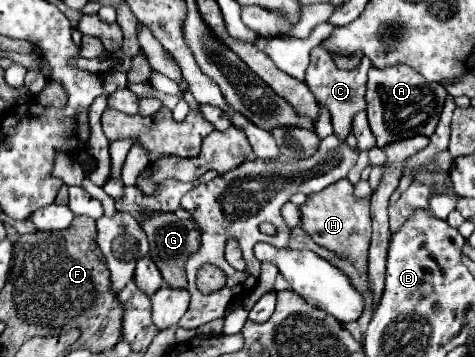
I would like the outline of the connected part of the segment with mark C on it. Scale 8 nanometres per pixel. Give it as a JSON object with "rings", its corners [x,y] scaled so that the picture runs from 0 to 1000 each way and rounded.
{"rings":[[[665,129],[657,140],[657,174],[644,196],[644,224],[648,224],[653,252],[665,269],[669,291],[695,314],[699,353],[707,359],[707,381],[728,387],[741,359],[741,331],[754,314],[771,308],[766,263],[771,263],[771,230],[775,230],[775,190],[779,190],[779,168],[771,157],[762,157],[762,168],[758,168],[758,190],[716,196],[716,190],[707,190],[703,168],[695,162],[695,151],[678,129]]]}

